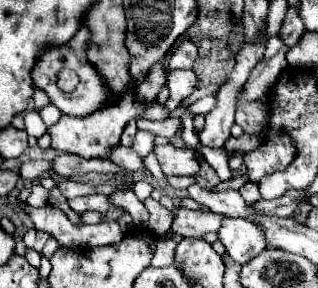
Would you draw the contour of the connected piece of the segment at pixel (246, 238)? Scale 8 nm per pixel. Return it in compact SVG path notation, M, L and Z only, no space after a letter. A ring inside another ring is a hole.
M226 217L218 231L218 239L224 243L226 253L240 265L254 259L254 255L266 249L266 237L262 235L262 231L258 231L254 223L244 219Z

